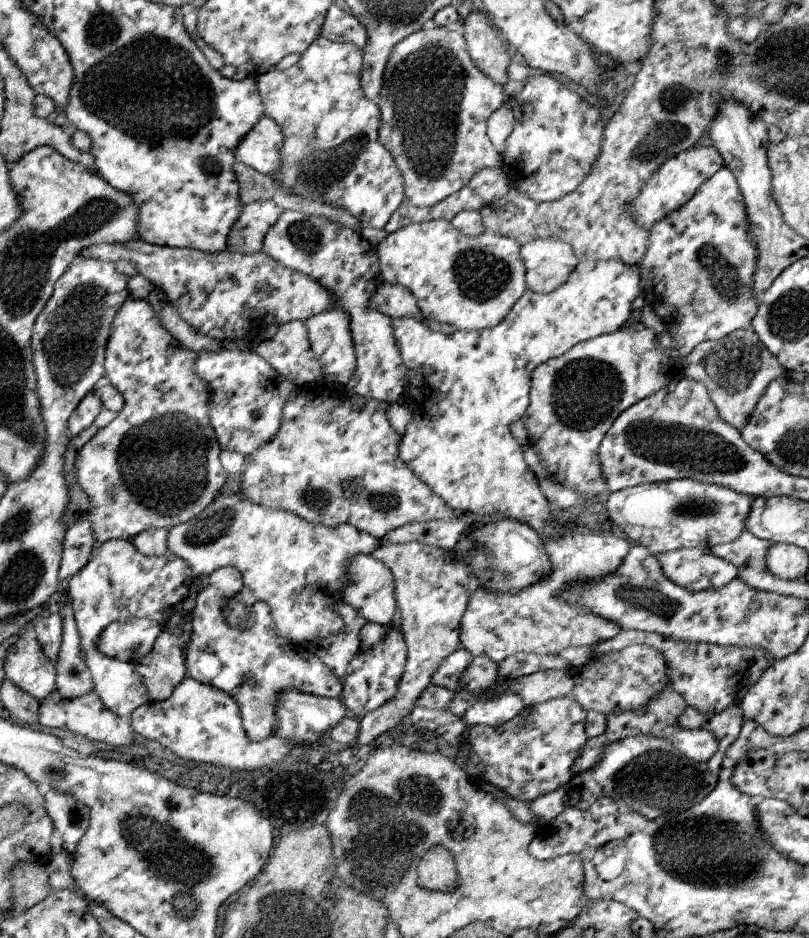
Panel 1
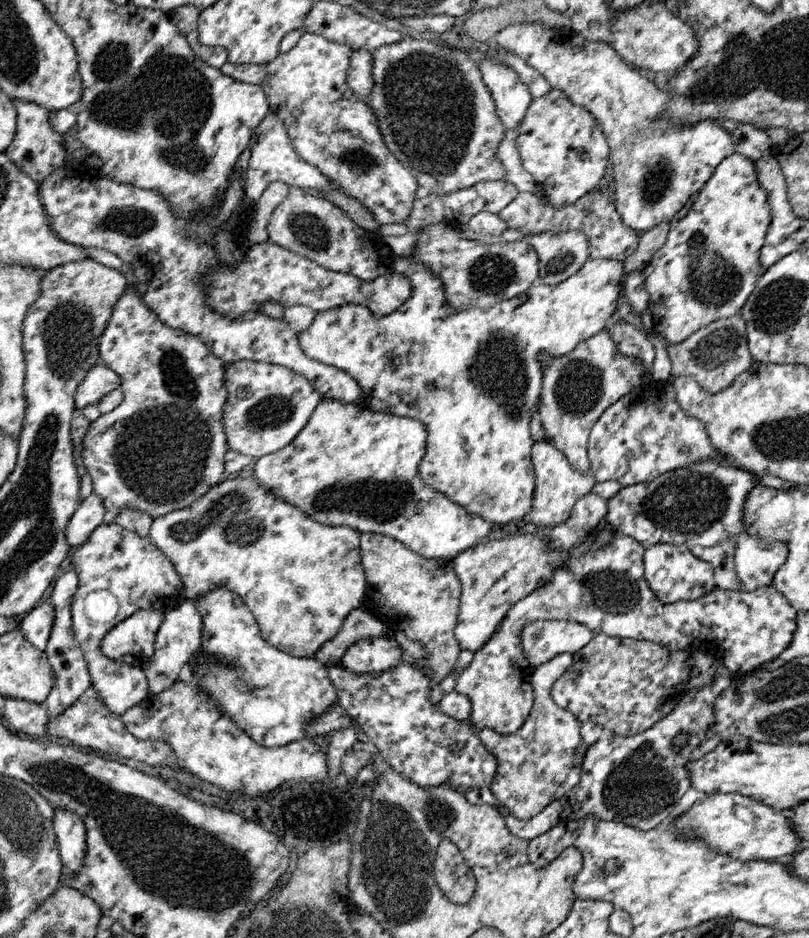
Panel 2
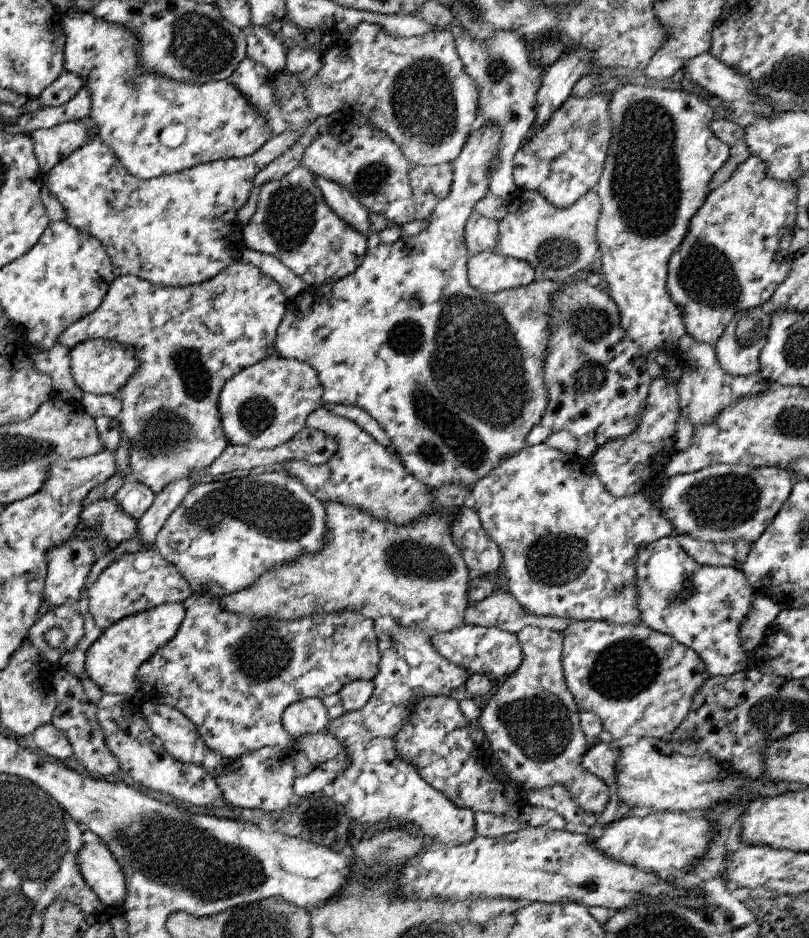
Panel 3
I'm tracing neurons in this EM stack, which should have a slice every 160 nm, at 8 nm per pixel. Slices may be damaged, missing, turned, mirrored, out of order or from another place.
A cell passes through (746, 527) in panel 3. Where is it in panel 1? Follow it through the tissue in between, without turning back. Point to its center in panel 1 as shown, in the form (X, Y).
(663, 517)

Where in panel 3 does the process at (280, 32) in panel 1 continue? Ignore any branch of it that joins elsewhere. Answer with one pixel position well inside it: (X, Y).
(260, 46)

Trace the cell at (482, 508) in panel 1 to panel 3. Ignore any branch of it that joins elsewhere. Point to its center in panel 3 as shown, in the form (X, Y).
(456, 377)

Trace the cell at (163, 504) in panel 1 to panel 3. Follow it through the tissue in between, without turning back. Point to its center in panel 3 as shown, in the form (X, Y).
(189, 341)

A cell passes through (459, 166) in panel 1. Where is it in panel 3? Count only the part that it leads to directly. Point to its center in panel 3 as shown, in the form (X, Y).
(415, 89)

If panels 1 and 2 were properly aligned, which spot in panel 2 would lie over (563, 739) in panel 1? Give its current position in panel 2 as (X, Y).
(564, 744)

